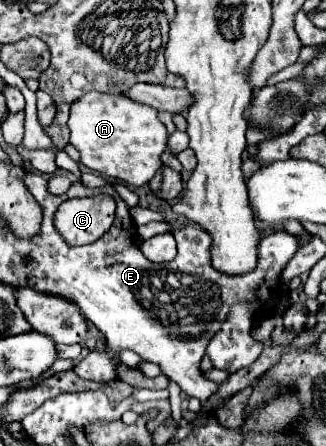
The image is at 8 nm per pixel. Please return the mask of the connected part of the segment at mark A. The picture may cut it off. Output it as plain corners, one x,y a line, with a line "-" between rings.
89,91
71,105
69,143
81,153
81,163
105,177
119,179
129,187
145,185
161,169
161,153
167,145
167,129
149,105
133,103
125,95

